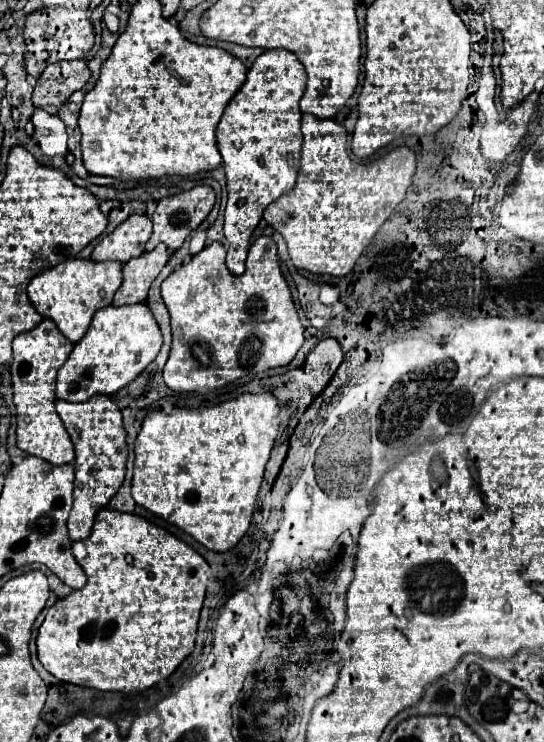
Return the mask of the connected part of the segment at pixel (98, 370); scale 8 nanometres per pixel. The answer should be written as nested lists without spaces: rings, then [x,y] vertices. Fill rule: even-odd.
[[[145,304],[101,308],[95,312],[85,338],[75,344],[71,356],[57,372],[57,398],[65,402],[85,402],[95,394],[115,394],[155,360],[161,342],[161,330]]]

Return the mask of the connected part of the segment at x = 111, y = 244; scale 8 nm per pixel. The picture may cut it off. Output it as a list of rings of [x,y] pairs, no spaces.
[[[129,216],[119,224],[111,234],[107,234],[93,250],[91,258],[95,262],[117,260],[125,264],[131,258],[137,258],[145,252],[145,244],[151,238],[153,224],[149,216]]]

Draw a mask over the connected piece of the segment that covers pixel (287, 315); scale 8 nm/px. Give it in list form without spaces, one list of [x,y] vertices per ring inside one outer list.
[[[261,236],[251,244],[247,255],[247,268],[241,276],[233,276],[227,270],[225,246],[221,242],[205,246],[199,254],[191,258],[191,262],[183,264],[179,270],[175,270],[163,280],[161,298],[171,314],[173,328],[173,346],[163,370],[163,380],[173,392],[207,394],[243,376],[287,366],[305,340],[289,286],[279,268],[277,246],[269,236]]]

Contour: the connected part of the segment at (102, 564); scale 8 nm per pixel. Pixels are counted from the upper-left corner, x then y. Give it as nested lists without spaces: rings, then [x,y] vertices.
[[[103,508],[89,538],[73,542],[73,554],[87,574],[87,584],[57,600],[37,634],[39,662],[61,682],[103,692],[141,692],[171,676],[193,652],[209,564],[191,546],[141,516]]]

